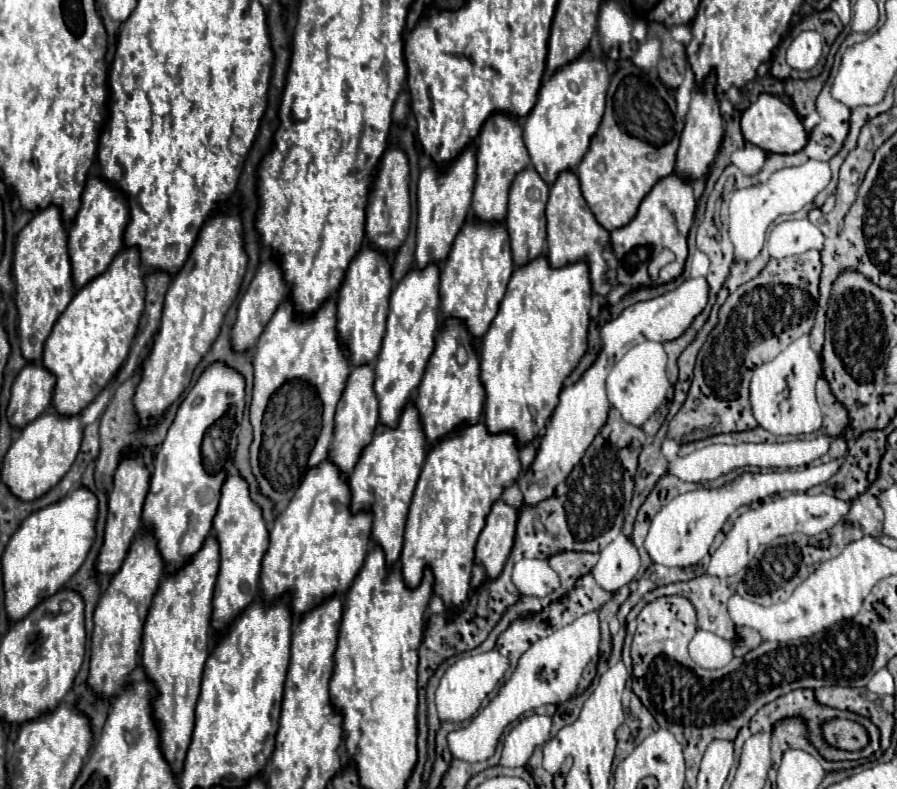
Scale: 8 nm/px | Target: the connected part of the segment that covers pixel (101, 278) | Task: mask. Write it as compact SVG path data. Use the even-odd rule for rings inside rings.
M122 247L104 273L100 273L98 277L94 277L90 283L86 283L84 287L76 291L66 311L54 323L44 343L44 353L42 353L42 365L56 375L54 407L58 413L64 413L64 415L80 413L90 401L94 401L100 389L120 369L120 365L128 357L132 339L140 323L140 315L144 311L144 295L146 295L146 287L144 287L144 277L142 277L140 253L136 247Z

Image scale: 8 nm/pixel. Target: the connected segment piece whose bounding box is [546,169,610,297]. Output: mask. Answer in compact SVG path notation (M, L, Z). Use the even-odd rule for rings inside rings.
M566 169L562 171L556 181L550 185L550 199L546 205L546 219L548 219L548 259L554 267L562 267L566 263L574 263L580 259L586 259L588 267L590 267L590 277L592 277L592 287L596 293L600 295L608 295L610 287L602 283L602 275L608 271L608 265L602 257L602 249L608 245L608 231L604 231L592 211L588 209L582 191L580 191L580 183L574 171Z

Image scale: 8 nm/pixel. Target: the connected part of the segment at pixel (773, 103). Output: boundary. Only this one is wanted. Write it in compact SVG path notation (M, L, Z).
M760 93L758 99L742 113L742 135L766 153L798 153L808 143L808 133L796 111L770 93Z

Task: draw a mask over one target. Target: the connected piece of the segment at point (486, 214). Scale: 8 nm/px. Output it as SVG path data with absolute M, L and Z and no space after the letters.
M492 113L484 121L474 145L478 151L478 171L476 171L472 213L482 221L504 221L510 185L516 173L520 173L530 165L530 155L522 141L522 125L514 115Z

